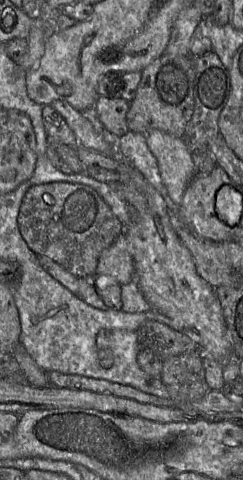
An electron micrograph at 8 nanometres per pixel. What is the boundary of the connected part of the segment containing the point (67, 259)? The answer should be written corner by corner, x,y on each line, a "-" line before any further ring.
51,182
30,186
22,200
17,223
28,247
37,256
46,256
76,277
95,274
101,253
124,232
124,225
91,187
70,182

